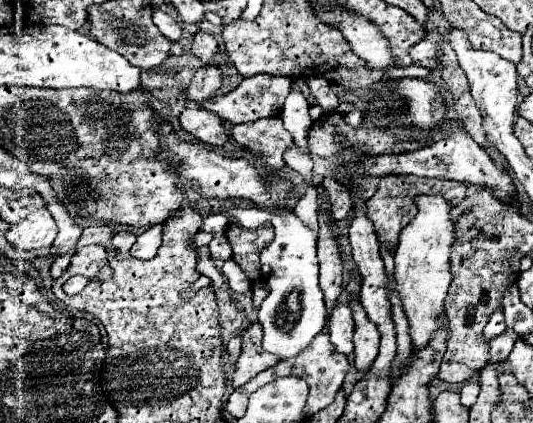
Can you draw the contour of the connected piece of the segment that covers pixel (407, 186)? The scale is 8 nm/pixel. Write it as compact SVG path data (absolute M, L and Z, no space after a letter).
M415 175L383 177L375 195L365 201L365 213L367 213L369 221L375 225L375 233L381 243L391 245L391 249L397 247L397 239L399 239L401 229L405 225L409 225L417 215L415 199L419 195L441 195L449 201L451 207L457 207L467 197L467 183L451 181L451 179L423 179L423 177L415 177Z

